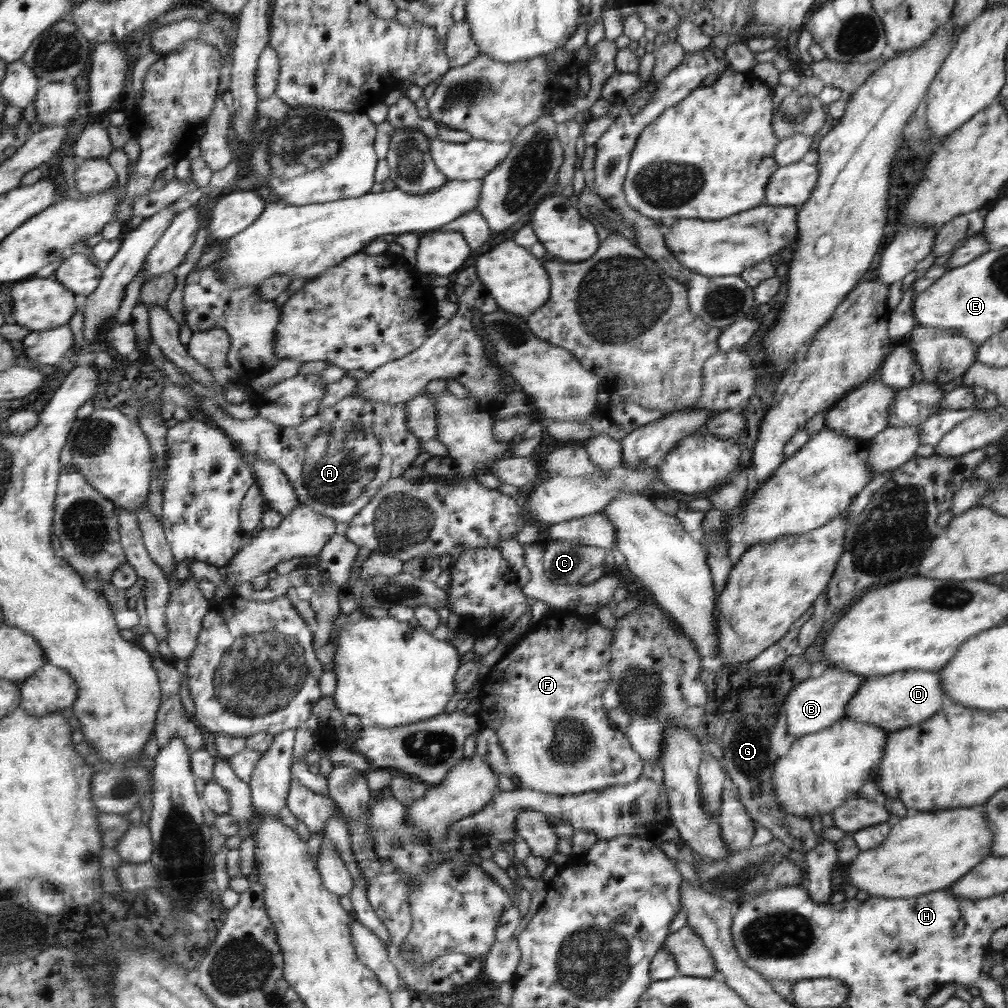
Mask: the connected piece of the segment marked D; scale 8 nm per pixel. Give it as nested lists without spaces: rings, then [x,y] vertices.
[[[908,670],[866,678],[854,697],[848,701],[844,717],[879,726],[888,733],[928,720],[947,698],[939,671]]]

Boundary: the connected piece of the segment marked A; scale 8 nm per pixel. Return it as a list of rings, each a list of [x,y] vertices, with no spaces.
[[[348,395],[334,406],[311,416],[295,427],[281,427],[255,416],[248,420],[235,419],[210,397],[202,397],[199,411],[216,426],[240,442],[250,456],[278,465],[295,488],[301,505],[351,523],[360,510],[388,483],[402,476],[412,460],[420,454],[418,437],[405,422],[405,402],[368,402],[363,396]]]

